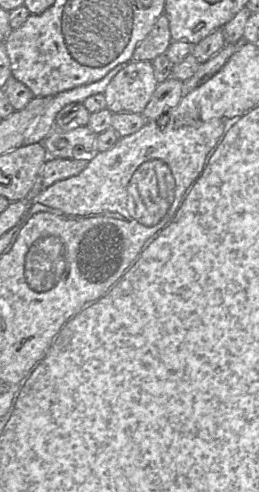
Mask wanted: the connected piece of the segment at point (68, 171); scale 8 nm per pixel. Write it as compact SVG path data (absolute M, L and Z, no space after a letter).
M47 158L37 175L28 200L30 201L52 184L79 174L88 162L88 159Z

